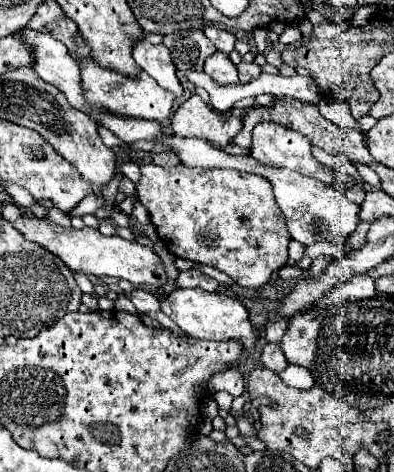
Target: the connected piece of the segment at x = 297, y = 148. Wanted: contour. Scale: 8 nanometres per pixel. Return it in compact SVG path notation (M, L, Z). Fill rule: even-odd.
M262 121L254 127L252 131L252 147L250 147L250 155L264 163L264 165L272 165L272 167L284 167L284 169L292 169L292 171L298 171L306 177L314 177L322 183L328 183L332 185L332 171L330 167L326 165L320 165L312 155L310 155L310 139L306 139L302 133L298 131L292 131L292 129L286 129L278 123L272 123L272 121Z

